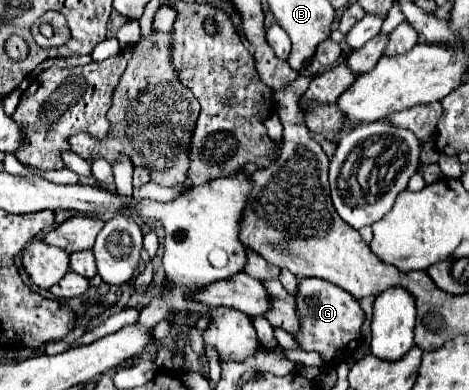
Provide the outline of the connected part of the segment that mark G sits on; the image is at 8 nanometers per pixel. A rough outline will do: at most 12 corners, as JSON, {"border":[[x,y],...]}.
{"border":[[300,279],[300,349],[326,365],[358,349],[364,311],[344,289]]}

